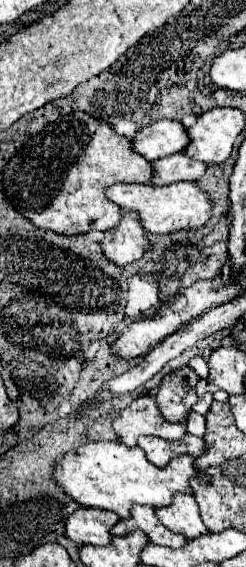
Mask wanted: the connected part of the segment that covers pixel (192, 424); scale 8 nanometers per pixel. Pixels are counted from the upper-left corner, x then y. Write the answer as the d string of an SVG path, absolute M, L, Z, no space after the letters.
M191 410L187 414L185 424L187 424L187 434L193 434L193 436L203 436L205 434L205 416Z

